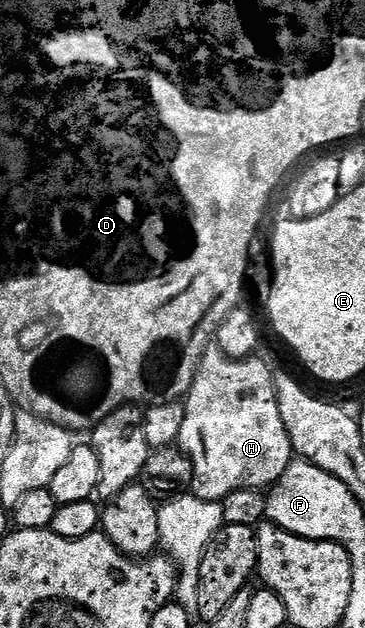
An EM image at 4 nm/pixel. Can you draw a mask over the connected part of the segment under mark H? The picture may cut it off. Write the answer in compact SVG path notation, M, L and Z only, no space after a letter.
M218 350L206 351L197 377L183 403L183 430L179 447L193 463L192 495L200 500L223 501L227 494L244 488L269 490L295 459L292 440L283 424L273 385L274 373L258 358L231 360Z

